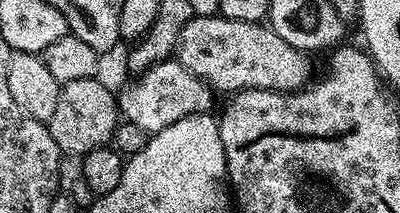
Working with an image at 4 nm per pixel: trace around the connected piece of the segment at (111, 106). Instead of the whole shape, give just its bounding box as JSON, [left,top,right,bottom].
[49,78,121,157]

